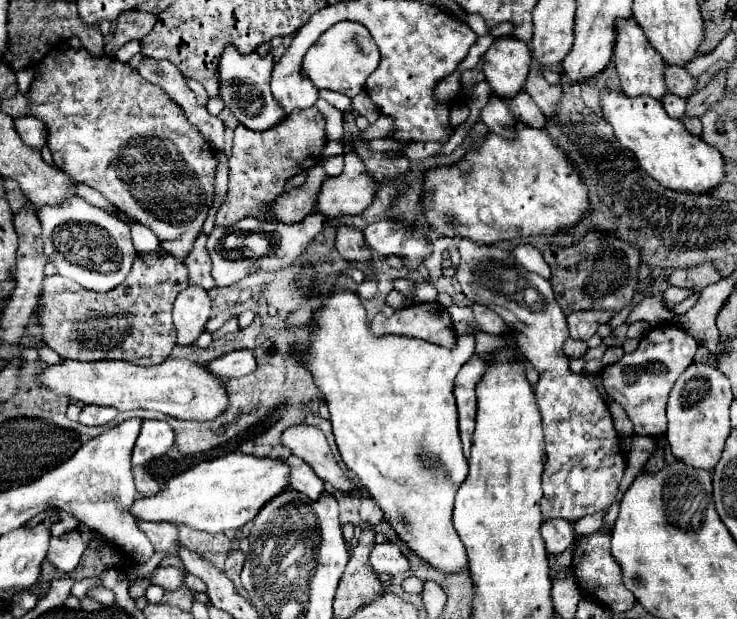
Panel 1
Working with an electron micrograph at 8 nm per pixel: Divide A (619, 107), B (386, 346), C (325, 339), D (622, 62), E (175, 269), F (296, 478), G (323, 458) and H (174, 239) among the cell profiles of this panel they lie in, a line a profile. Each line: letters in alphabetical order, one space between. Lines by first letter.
A
B C
D
E
F
G
H

